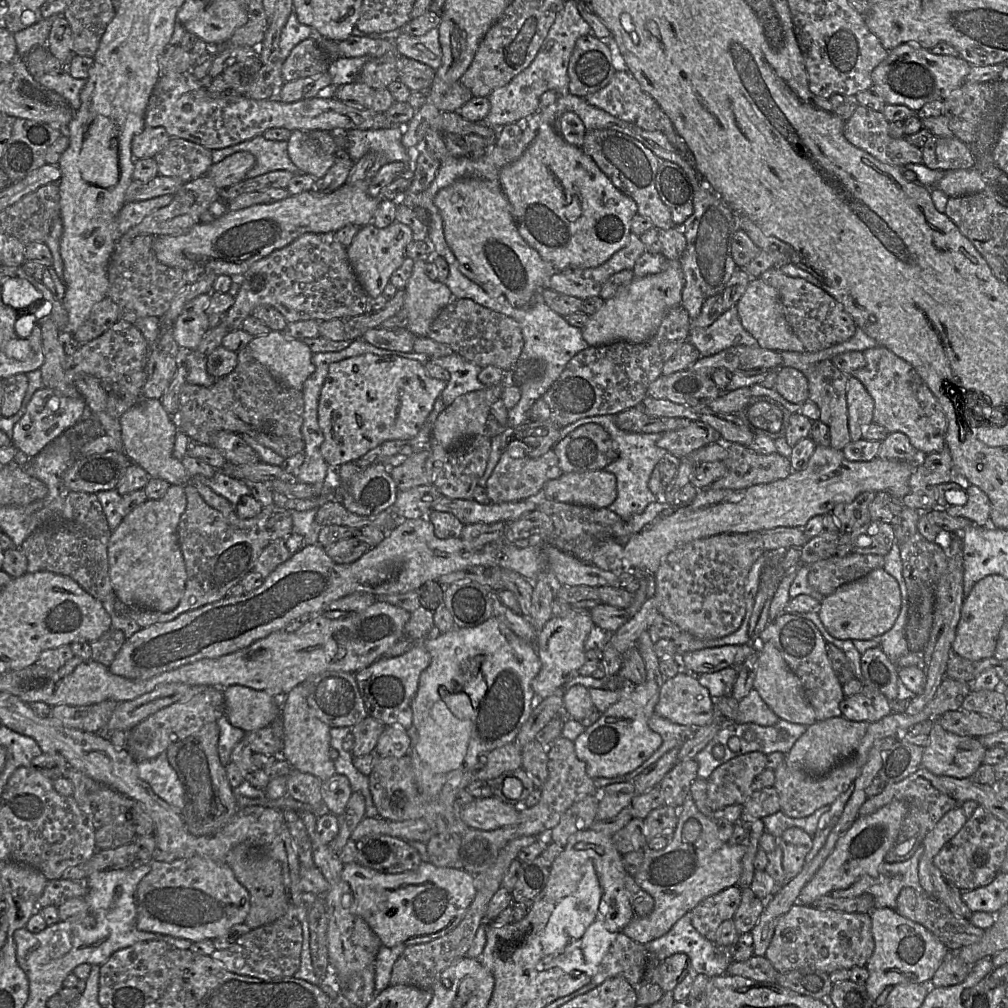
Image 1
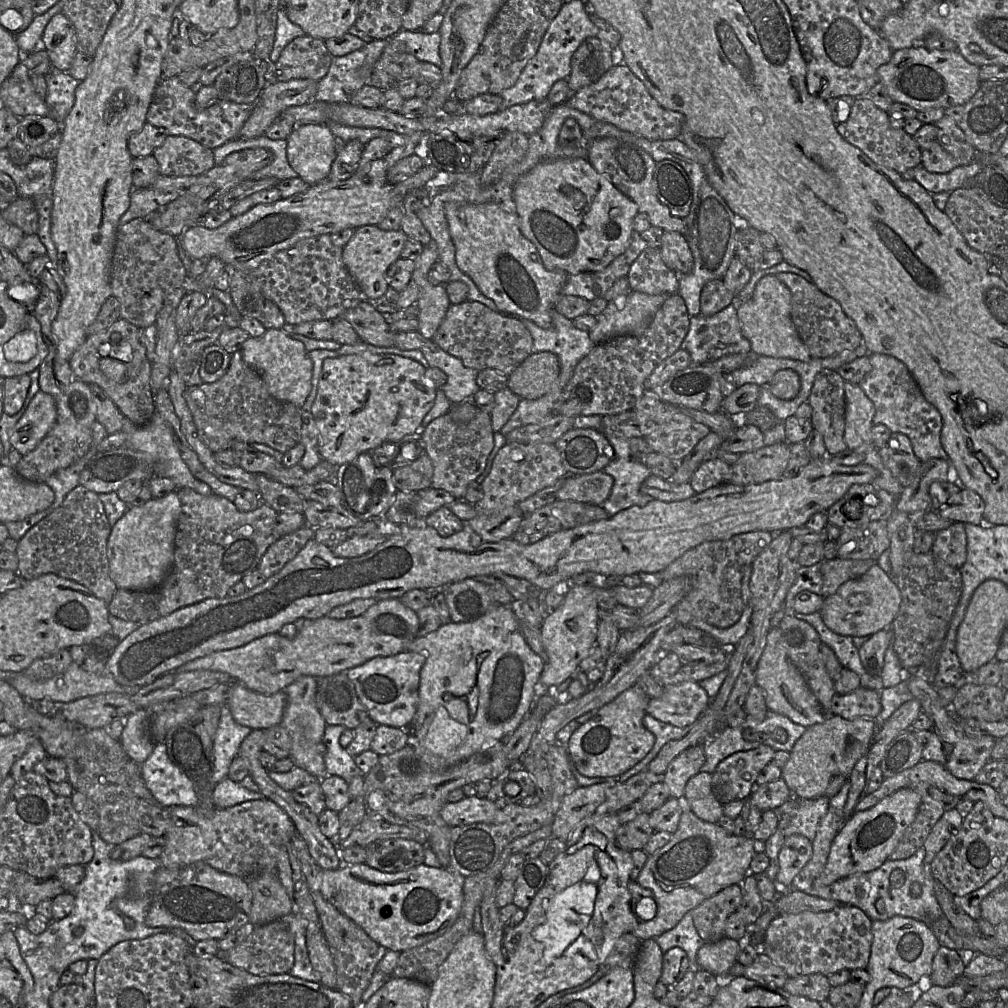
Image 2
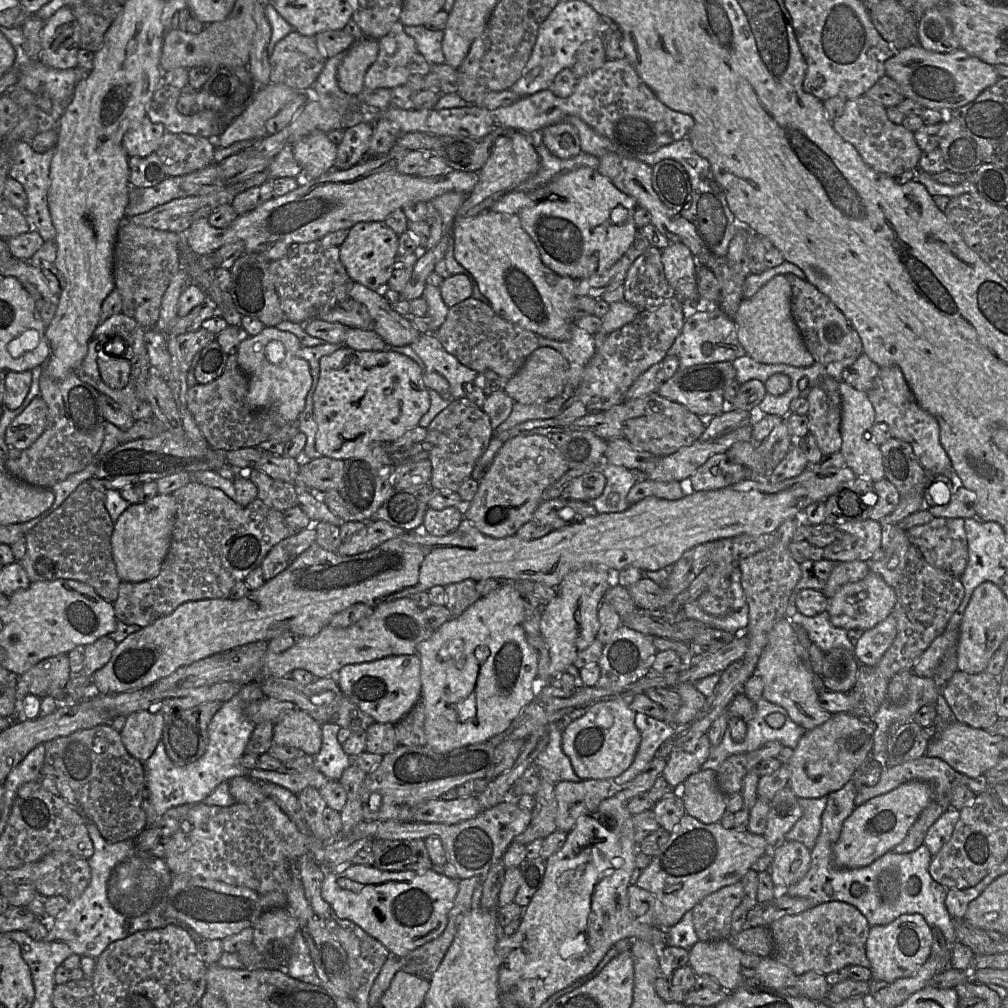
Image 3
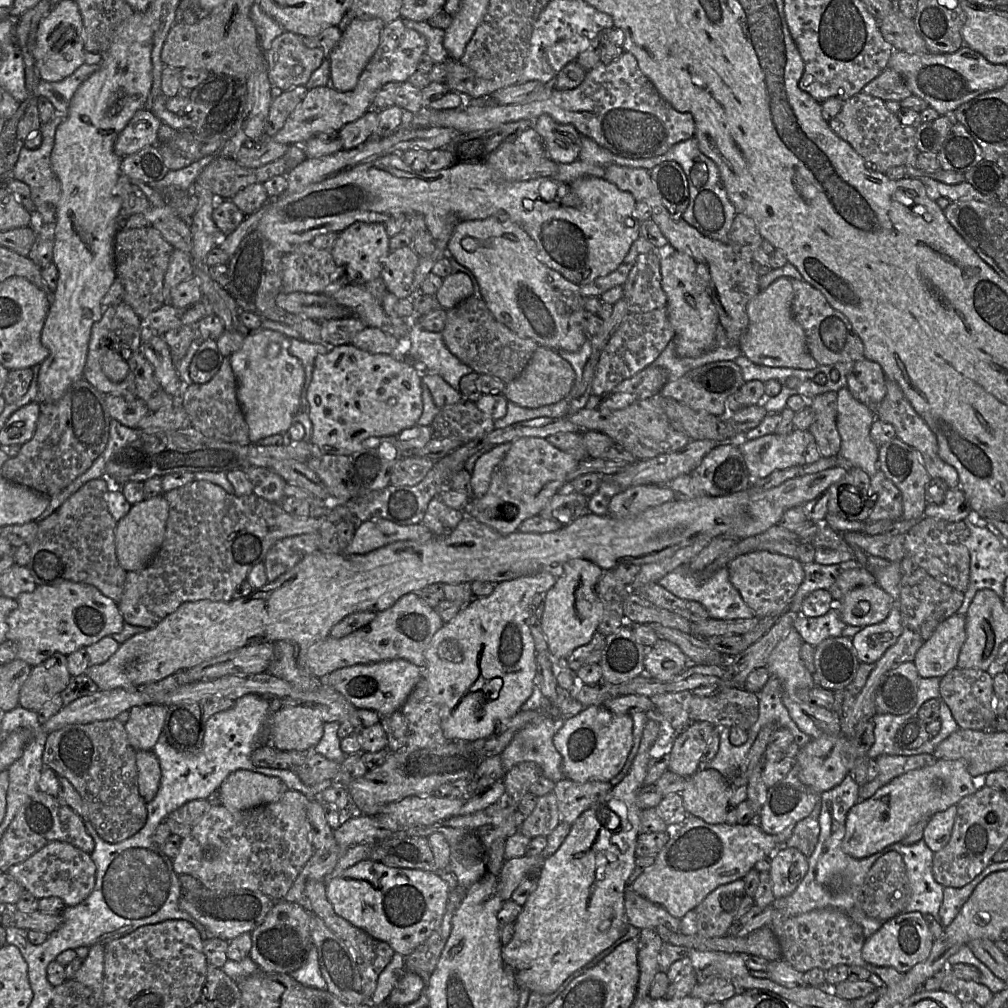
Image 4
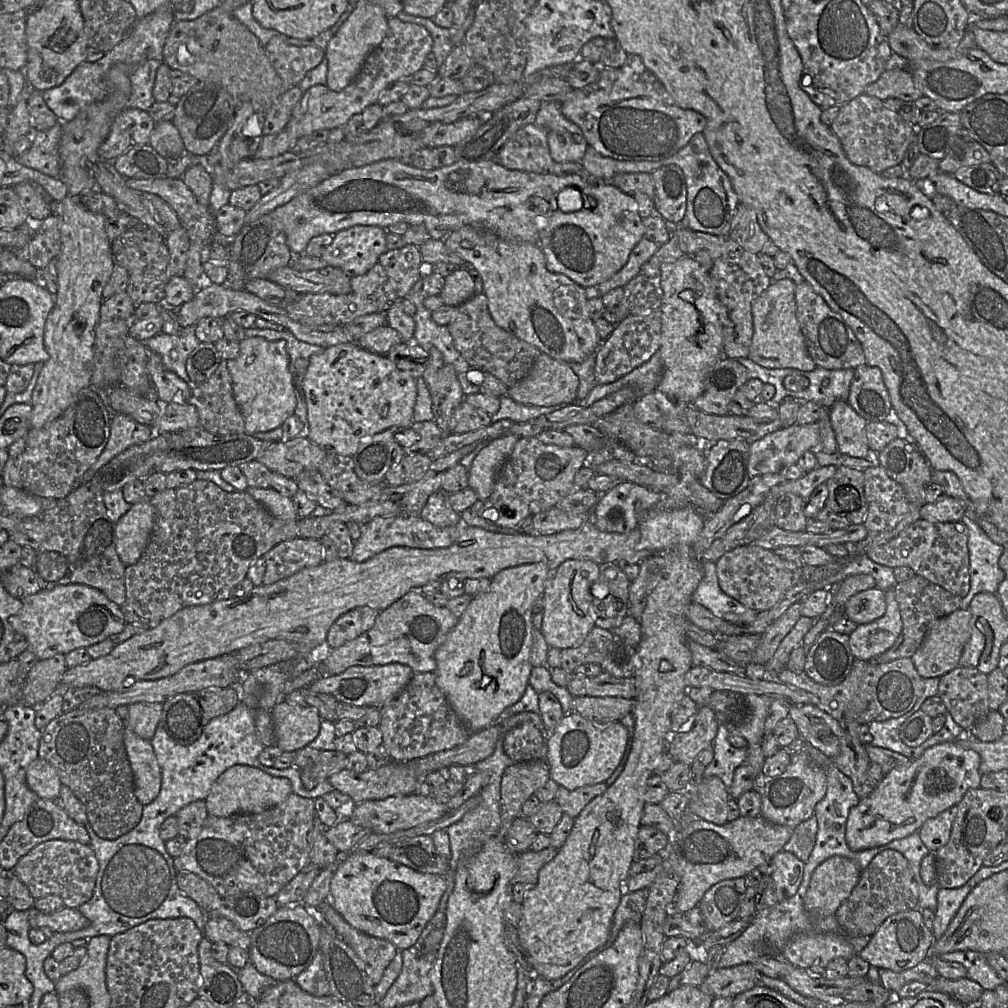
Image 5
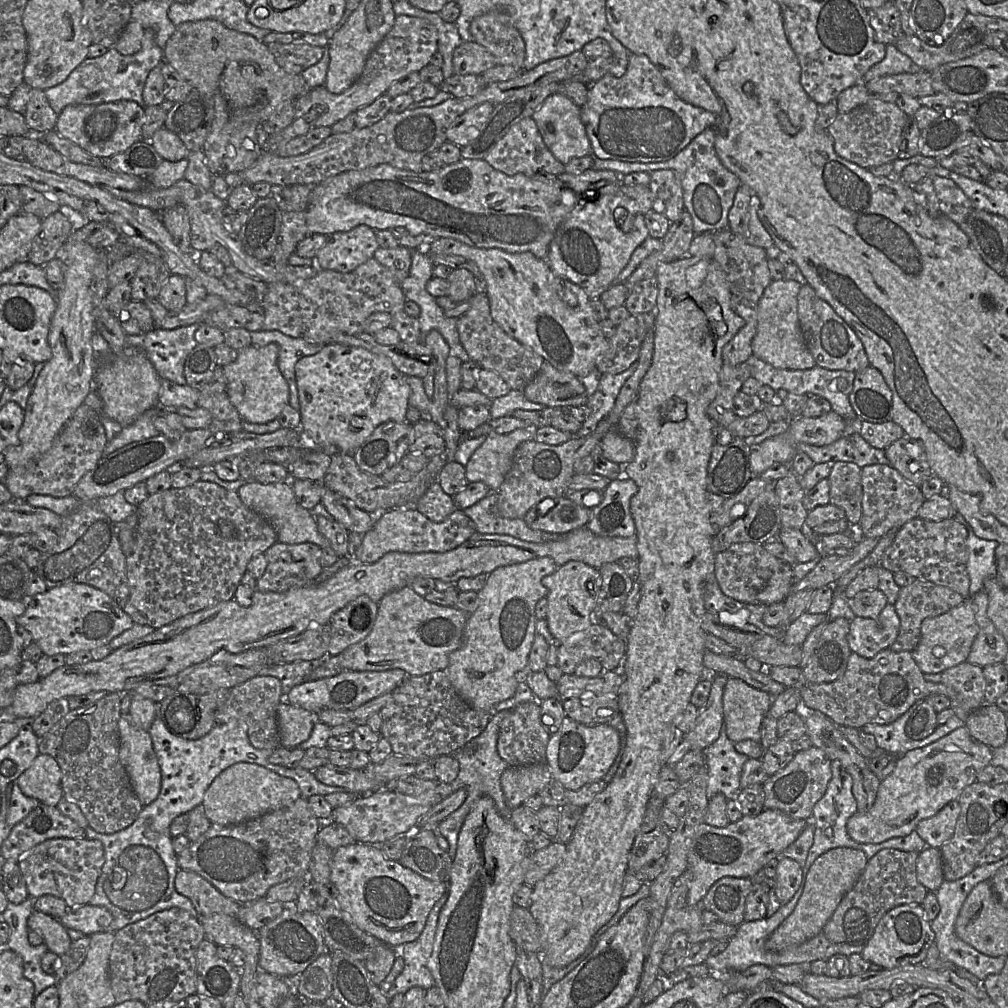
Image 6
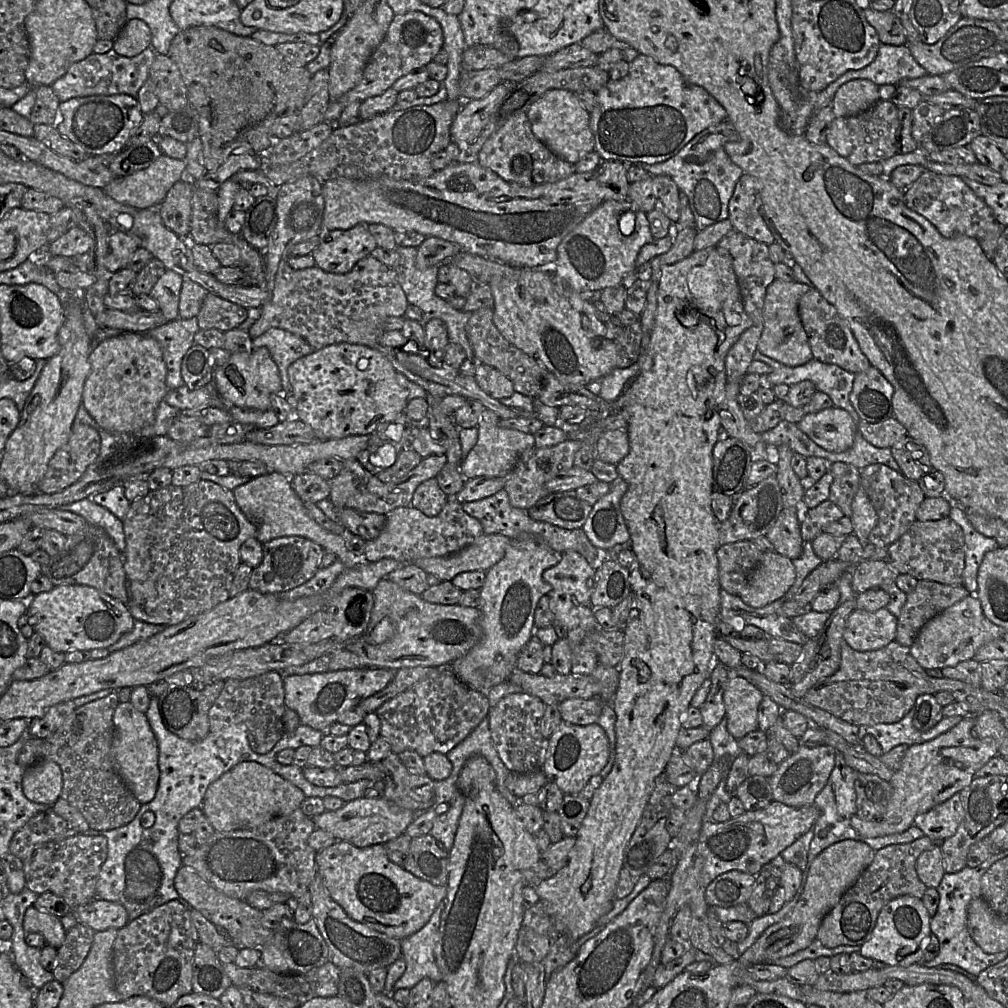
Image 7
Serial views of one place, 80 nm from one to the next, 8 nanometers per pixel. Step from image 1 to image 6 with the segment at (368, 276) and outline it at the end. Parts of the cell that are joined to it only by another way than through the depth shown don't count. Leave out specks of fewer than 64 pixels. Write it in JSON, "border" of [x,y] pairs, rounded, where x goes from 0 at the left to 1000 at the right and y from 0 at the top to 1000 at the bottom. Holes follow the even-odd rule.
{"border":[[[364,223],[322,234],[323,239],[313,255],[314,265],[319,268],[349,270],[370,256],[376,246],[372,228]]]}

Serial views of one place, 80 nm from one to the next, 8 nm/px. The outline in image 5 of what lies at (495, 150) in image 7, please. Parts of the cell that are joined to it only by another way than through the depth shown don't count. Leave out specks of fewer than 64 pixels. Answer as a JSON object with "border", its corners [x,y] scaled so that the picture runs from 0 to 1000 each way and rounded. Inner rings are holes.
{"border":[[[531,122],[513,129],[488,160],[504,169],[533,173],[546,173],[551,162],[546,154],[543,131]]]}

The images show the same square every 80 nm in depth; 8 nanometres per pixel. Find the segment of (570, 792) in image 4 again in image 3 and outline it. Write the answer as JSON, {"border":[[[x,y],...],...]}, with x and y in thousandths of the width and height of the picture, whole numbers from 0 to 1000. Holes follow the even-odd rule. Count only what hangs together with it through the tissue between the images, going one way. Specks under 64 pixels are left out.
{"border":[[[581,773],[574,776],[559,774],[551,777],[552,822],[563,826],[575,810],[589,806],[594,797],[615,780],[603,773]]]}

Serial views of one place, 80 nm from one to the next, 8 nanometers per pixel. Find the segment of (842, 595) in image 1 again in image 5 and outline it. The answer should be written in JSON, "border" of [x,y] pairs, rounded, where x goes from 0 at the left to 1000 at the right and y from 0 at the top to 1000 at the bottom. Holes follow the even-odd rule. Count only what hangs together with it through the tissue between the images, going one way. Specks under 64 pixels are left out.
{"border":[[[867,582],[846,590],[834,604],[841,614],[852,620],[875,612],[879,603],[878,587]]]}

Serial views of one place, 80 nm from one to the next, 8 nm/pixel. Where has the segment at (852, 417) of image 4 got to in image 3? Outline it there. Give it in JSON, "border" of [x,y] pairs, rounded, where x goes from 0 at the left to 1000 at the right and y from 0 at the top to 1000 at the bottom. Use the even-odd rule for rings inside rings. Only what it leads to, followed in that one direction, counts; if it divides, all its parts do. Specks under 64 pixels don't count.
{"border":[[[833,379],[835,415],[834,415],[834,434],[835,443],[833,449],[837,452],[839,462],[845,465],[850,473],[859,474],[865,478],[870,478],[878,474],[873,442],[870,441],[862,433],[868,421],[868,407],[859,389],[852,388],[838,380]]]}

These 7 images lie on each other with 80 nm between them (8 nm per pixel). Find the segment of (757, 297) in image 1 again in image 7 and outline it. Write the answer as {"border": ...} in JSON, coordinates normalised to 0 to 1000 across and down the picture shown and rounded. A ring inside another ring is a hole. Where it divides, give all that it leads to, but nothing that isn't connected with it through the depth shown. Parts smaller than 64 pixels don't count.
{"border":[[[771,276],[761,285],[756,308],[757,327],[751,341],[754,350],[784,364],[798,362],[807,355],[792,310],[792,300],[802,288],[804,285],[800,282]]]}

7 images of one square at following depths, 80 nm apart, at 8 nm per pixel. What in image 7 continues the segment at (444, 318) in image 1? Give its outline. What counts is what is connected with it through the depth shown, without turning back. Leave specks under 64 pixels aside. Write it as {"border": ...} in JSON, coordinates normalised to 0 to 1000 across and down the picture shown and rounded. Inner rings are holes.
{"border":[[[476,306],[470,309],[462,322],[463,334],[468,343],[470,353],[479,361],[485,362],[503,373],[509,380],[510,387],[527,395],[533,395],[541,383],[543,367],[529,354],[504,339],[489,319],[487,306]]]}

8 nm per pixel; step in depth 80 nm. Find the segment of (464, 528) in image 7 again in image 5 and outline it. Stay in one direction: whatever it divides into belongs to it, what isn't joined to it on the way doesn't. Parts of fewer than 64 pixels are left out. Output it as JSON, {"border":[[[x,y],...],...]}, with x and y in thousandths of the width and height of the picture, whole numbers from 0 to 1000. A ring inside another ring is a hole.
{"border":[[[375,512],[362,520],[357,520],[358,532],[351,539],[346,555],[359,559],[388,543],[406,543],[417,545],[442,544],[450,540],[458,530],[459,519],[435,524],[417,512],[380,513]]]}

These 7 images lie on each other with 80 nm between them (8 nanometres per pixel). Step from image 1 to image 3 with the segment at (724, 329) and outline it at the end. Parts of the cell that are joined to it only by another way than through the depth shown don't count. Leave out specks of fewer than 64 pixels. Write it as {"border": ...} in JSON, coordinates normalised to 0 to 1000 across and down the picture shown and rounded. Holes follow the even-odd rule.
{"border":[[[707,305],[701,309],[692,309],[680,316],[679,323],[663,347],[662,352],[672,353],[674,367],[678,367],[693,361],[727,359],[729,356],[741,351],[732,337],[731,323],[728,316],[723,315],[713,306]],[[699,340],[706,342],[704,352],[699,352],[696,348]]]}

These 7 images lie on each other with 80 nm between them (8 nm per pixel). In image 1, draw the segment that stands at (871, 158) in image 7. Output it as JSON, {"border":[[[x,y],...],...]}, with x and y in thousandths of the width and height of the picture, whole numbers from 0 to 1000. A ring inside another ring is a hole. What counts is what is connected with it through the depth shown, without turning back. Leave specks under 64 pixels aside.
{"border":[[[852,104],[838,121],[836,132],[846,145],[875,162],[892,167],[915,162],[915,148],[905,144],[900,136],[884,136],[881,125],[875,111]]]}

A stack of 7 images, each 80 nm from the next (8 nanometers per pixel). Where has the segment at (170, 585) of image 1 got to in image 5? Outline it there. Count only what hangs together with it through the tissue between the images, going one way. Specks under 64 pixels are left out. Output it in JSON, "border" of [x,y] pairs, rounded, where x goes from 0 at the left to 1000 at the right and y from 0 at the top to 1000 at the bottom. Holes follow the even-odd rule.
{"border":[[[145,494],[130,502],[115,519],[115,548],[124,562],[134,560],[145,544],[154,508]]]}

